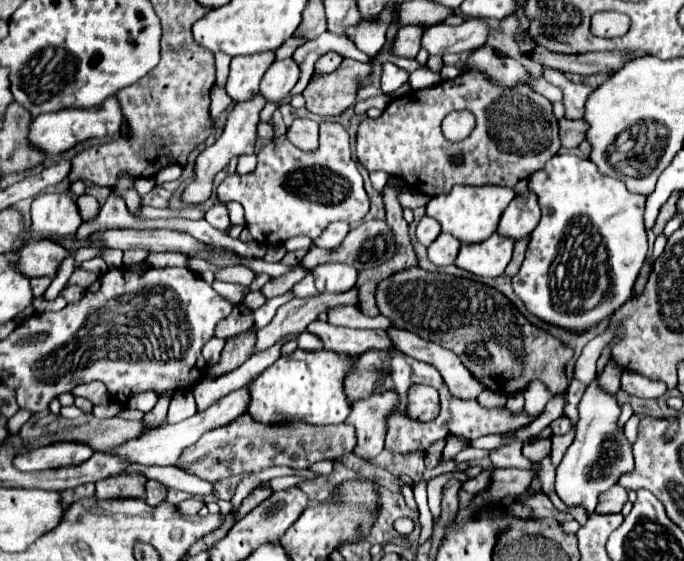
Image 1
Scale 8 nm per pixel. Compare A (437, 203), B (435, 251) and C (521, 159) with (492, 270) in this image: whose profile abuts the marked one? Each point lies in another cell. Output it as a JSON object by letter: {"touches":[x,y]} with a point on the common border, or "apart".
{"A":{"touches":[478,242]},"B":{"touches":[457,253]},"C":"apart"}

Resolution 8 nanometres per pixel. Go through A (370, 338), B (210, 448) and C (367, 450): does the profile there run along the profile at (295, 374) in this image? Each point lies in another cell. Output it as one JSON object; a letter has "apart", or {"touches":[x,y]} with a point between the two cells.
{"A":{"touches":[336,352]},"B":{"touches":[291,421]},"C":{"touches":[348,414]}}

